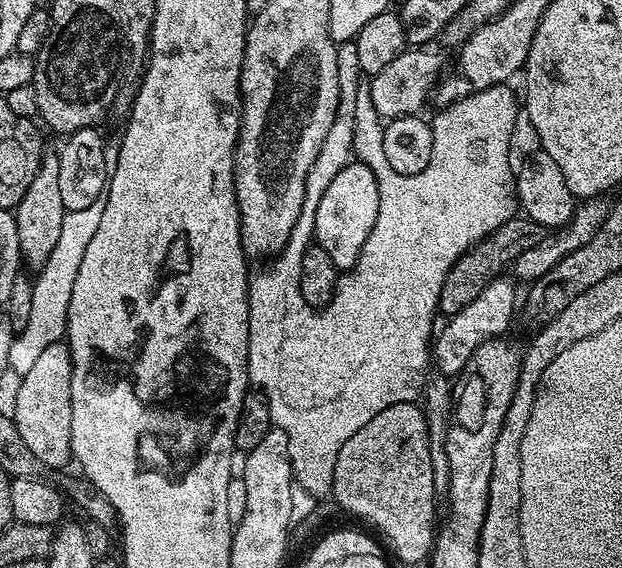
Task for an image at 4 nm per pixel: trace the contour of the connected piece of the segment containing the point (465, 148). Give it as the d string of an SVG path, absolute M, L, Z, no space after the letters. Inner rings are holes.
M352 40L343 41L337 45L337 86L338 102L337 116L333 118L333 126L328 130L328 136L324 138L324 144L313 161L312 168L309 169L308 179L305 181L304 205L300 210L300 216L297 217L296 224L293 225L292 236L285 248L277 255L267 266L267 270L262 270L253 275L250 280L250 295L248 296L248 372L250 373L251 383L260 391L268 404L270 421L275 427L284 430L288 436L288 456L290 457L291 468L293 470L293 481L297 489L307 490L317 500L322 500L326 494L331 493L334 484L334 469L336 468L336 456L340 448L372 420L372 416L384 412L384 408L392 408L392 404L401 402L413 402L419 397L423 389L424 379L427 377L426 365L429 367L432 362L432 335L435 333L434 314L439 313L438 301L441 296L441 289L444 287L445 277L449 270L466 251L484 240L490 233L495 232L507 220L515 217L519 209L518 194L515 190L515 167L510 167L510 141L514 138L514 125L520 122L520 102L514 99L514 94L509 89L509 85L493 86L483 90L475 90L474 93L456 100L450 106L443 106L437 111L438 115L432 118L430 122L430 131L432 132L432 160L428 160L428 168L419 174L398 174L394 168L388 164L385 159L383 148L383 132L385 130L385 121L376 112L372 101L371 82L369 77L362 77L357 59L356 46ZM354 124L356 124L356 154L355 159L363 162L372 172L378 181L380 188L380 212L376 216L376 224L372 224L372 232L368 232L368 240L362 249L363 254L358 257L358 263L352 270L347 270L338 279L338 287L334 290L332 300L324 307L315 308L309 306L304 300L304 296L298 287L297 263L298 256L306 251L312 244L316 213L320 206L321 197L324 196L325 189L332 184L333 177L340 169L344 168L351 161L352 144L354 142Z

